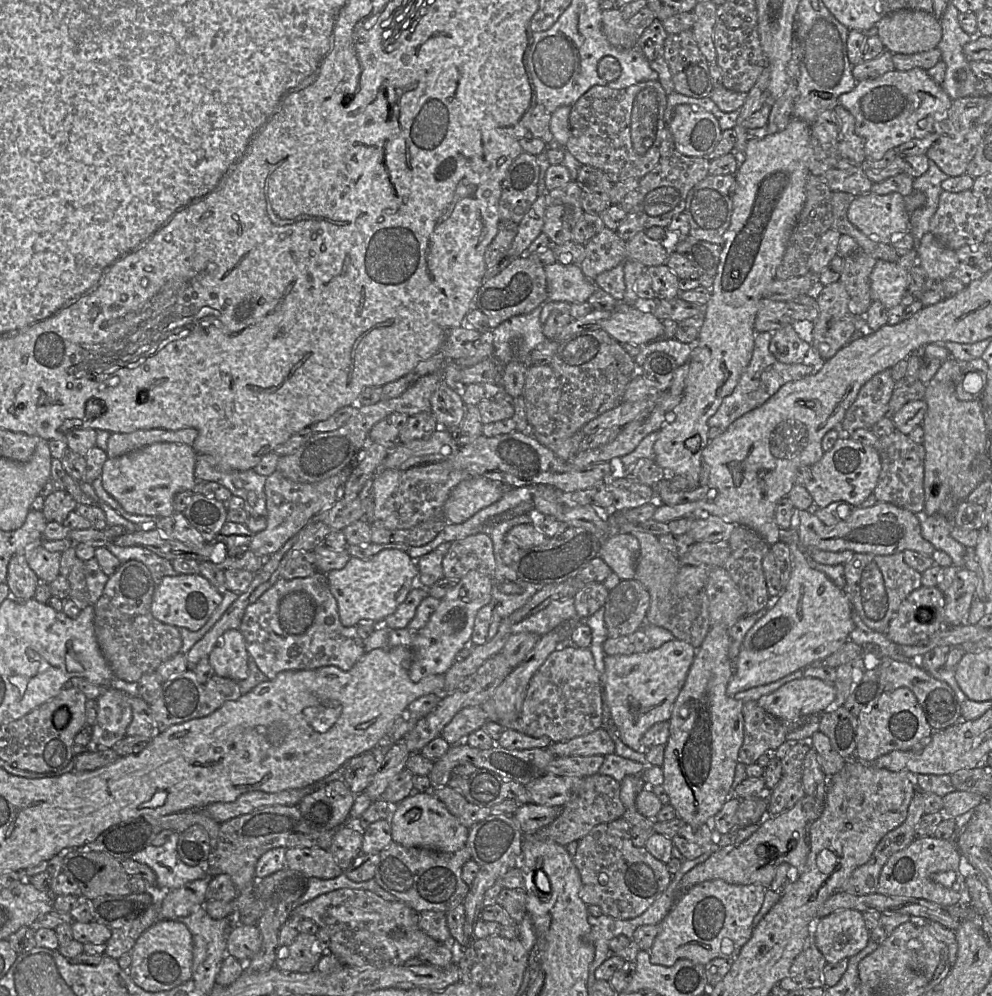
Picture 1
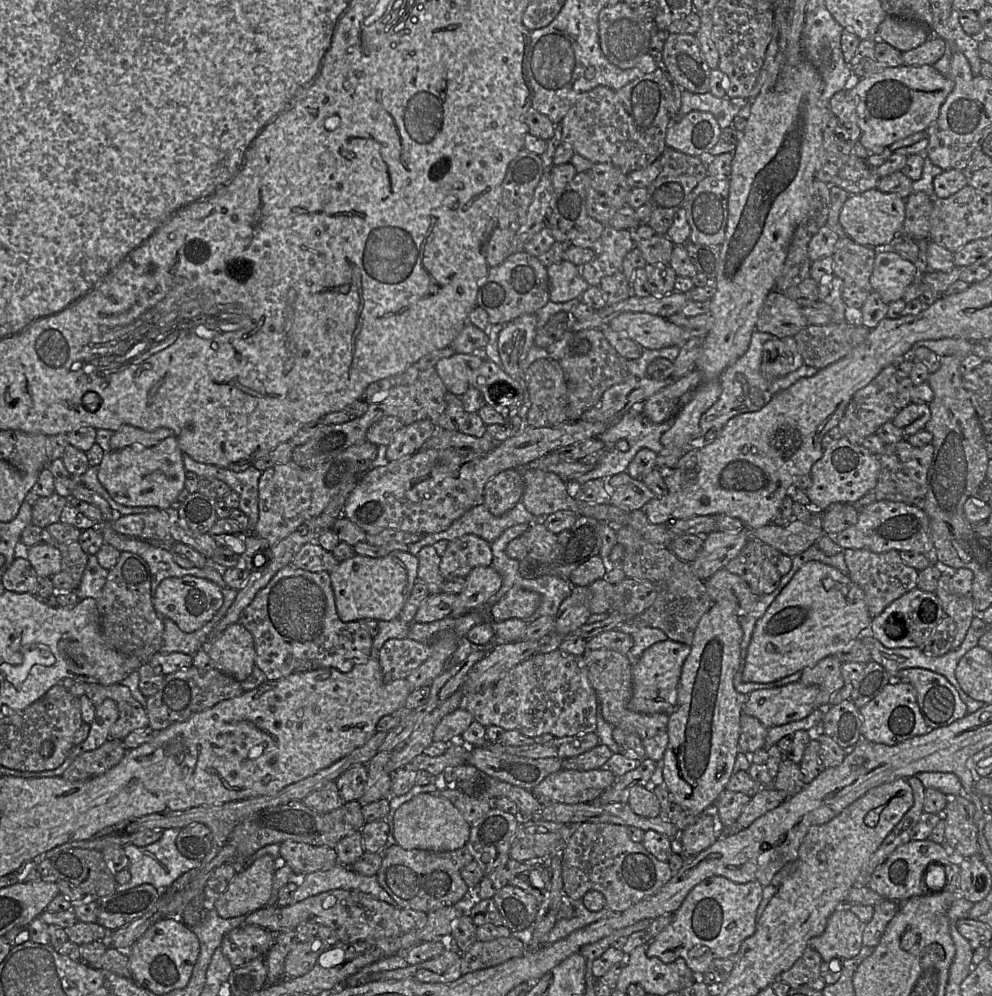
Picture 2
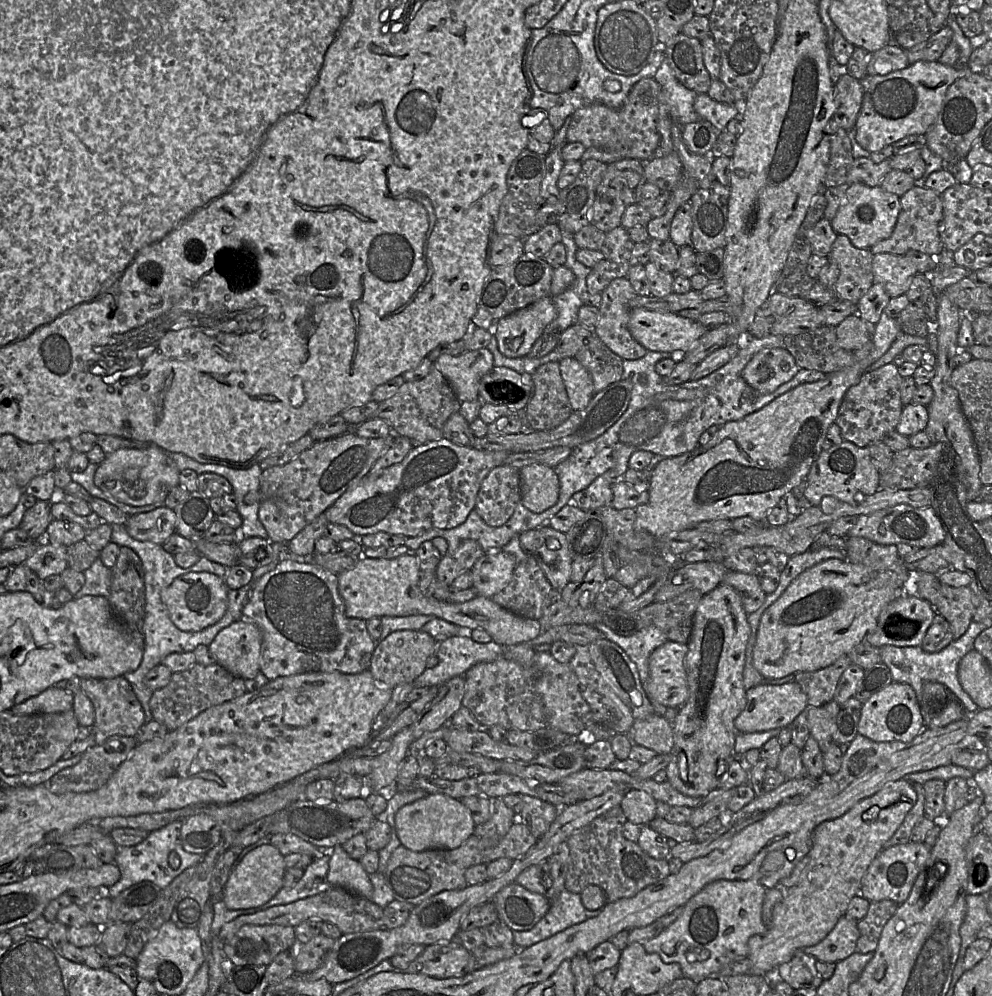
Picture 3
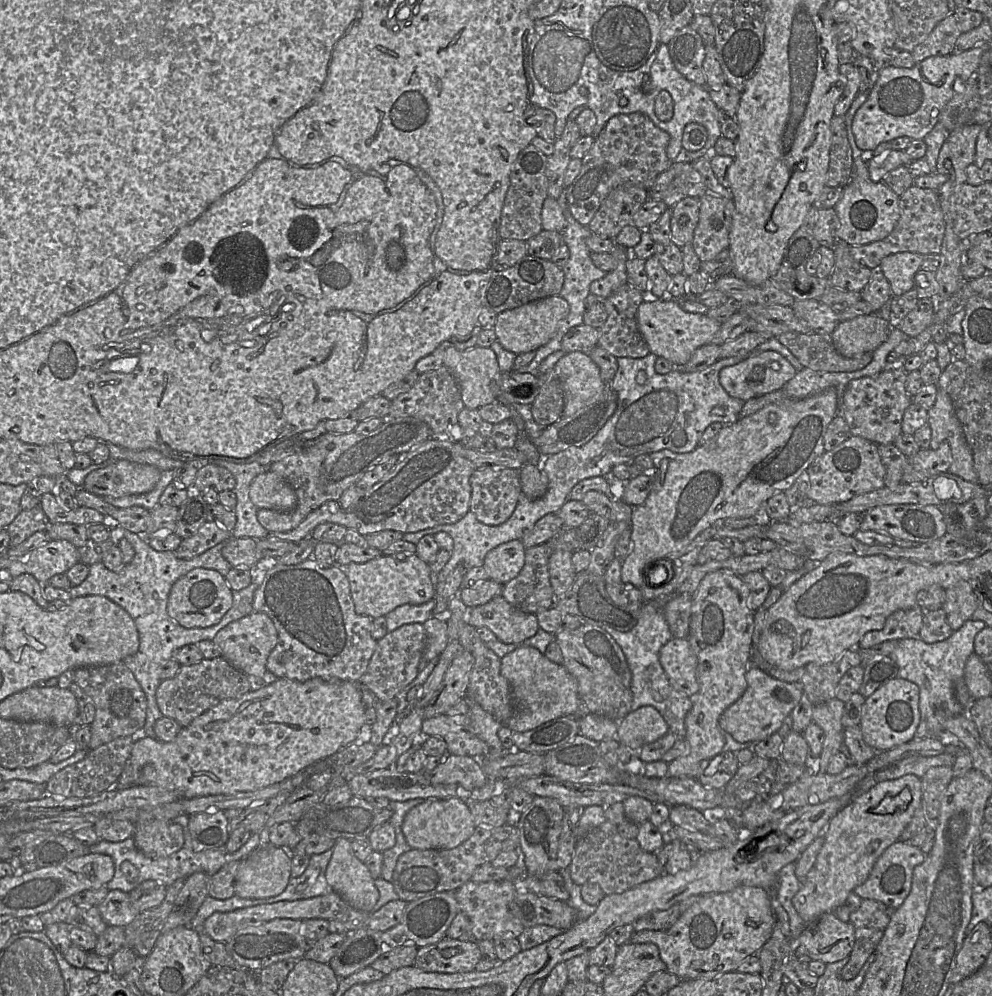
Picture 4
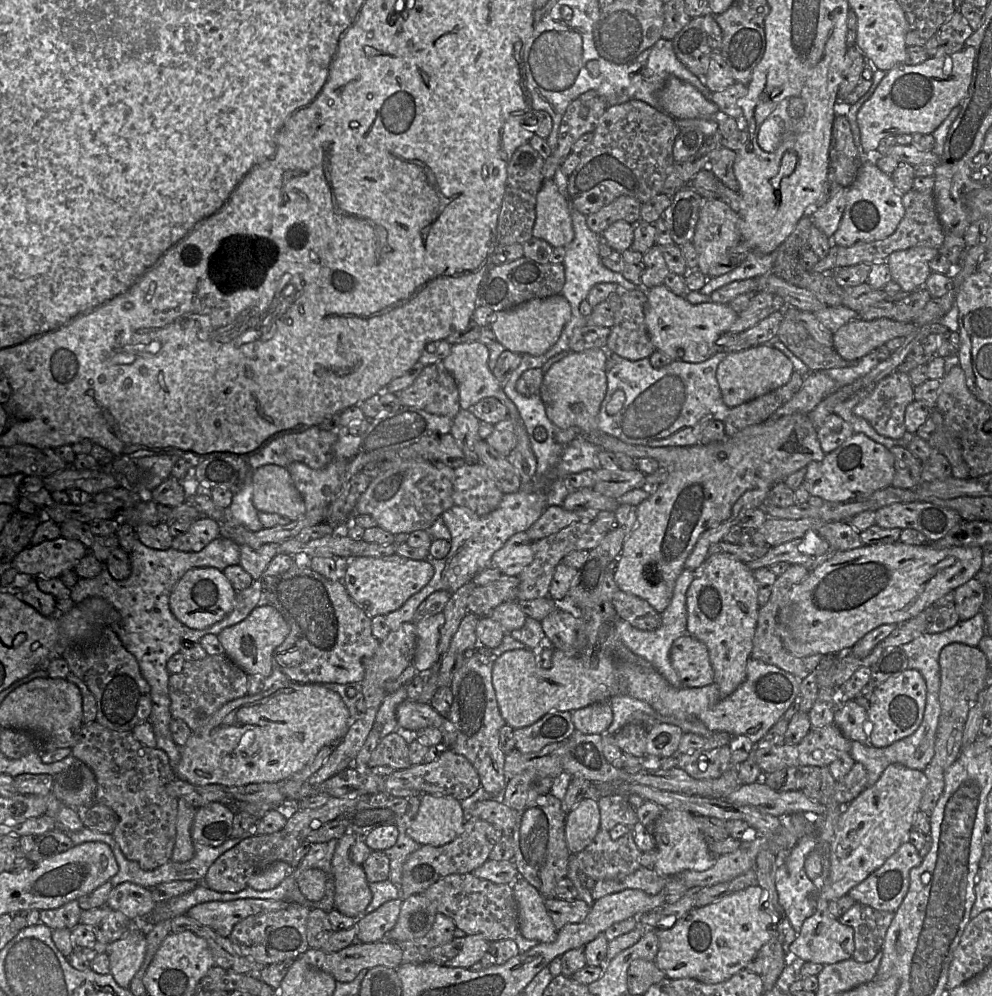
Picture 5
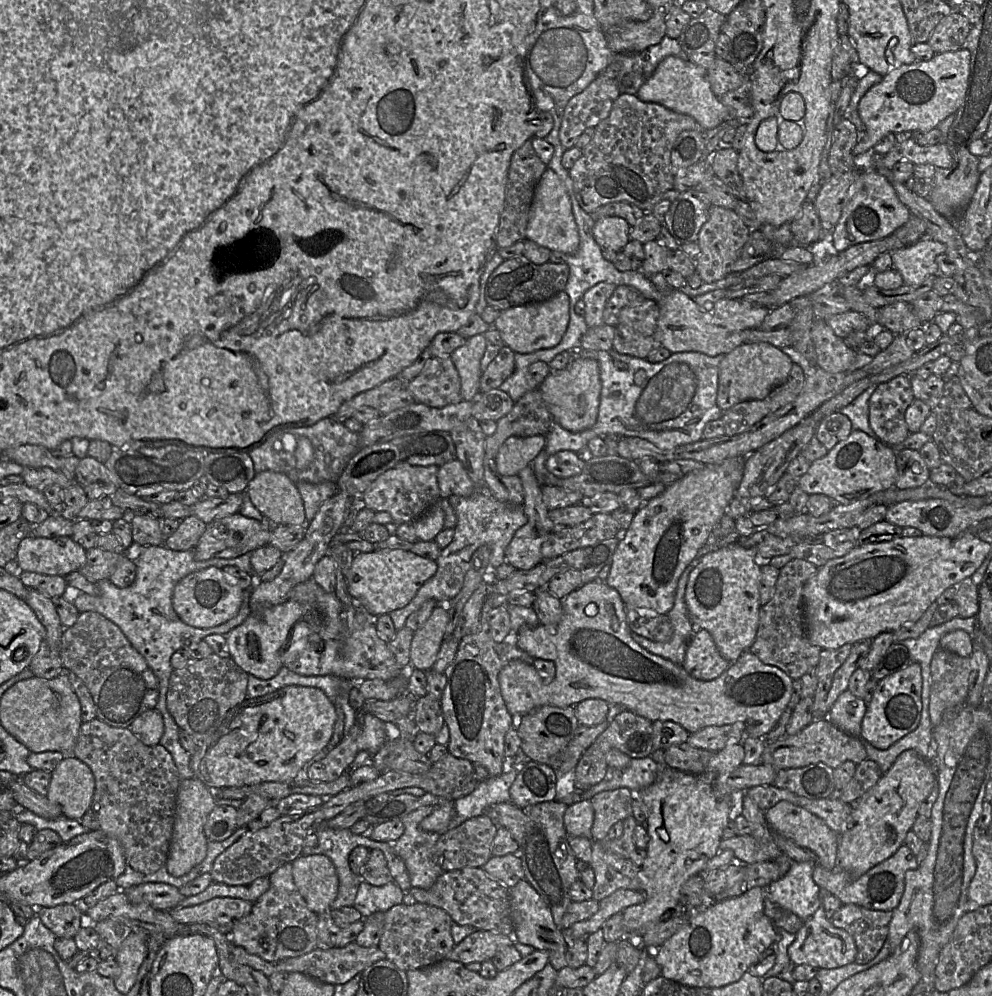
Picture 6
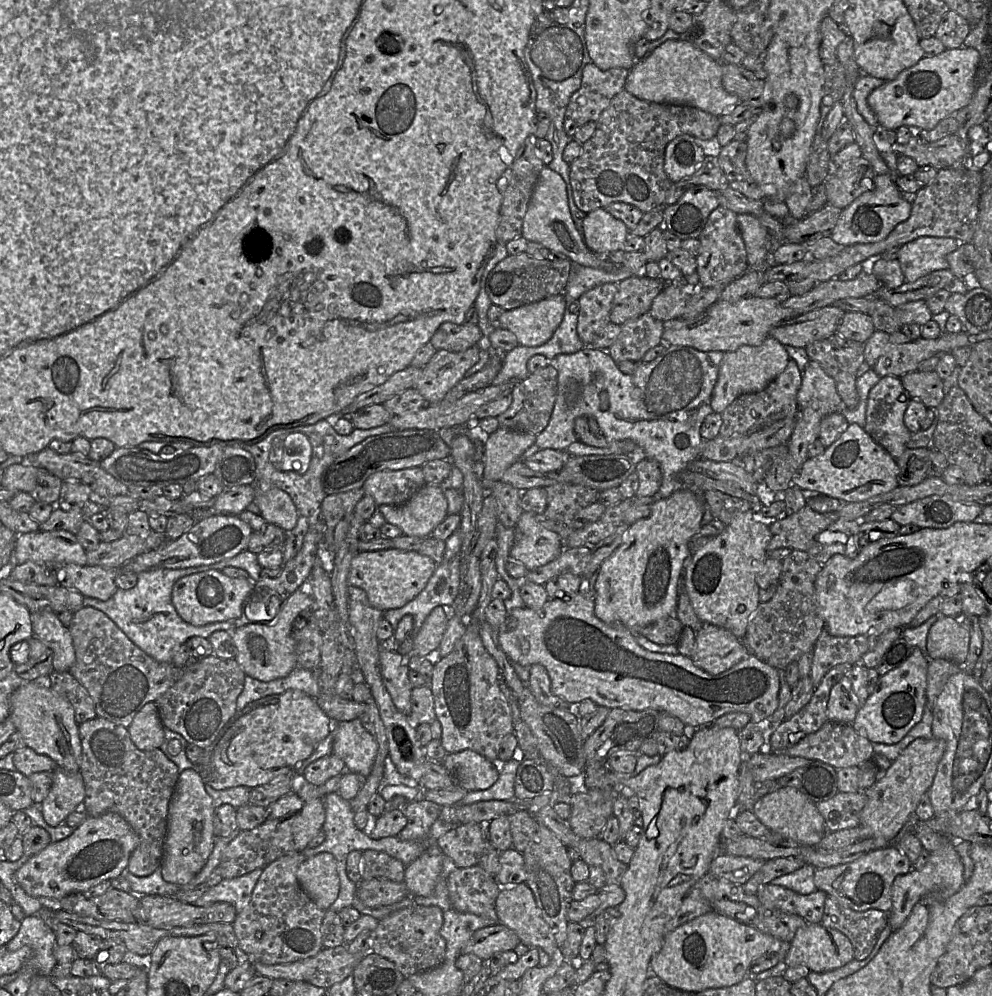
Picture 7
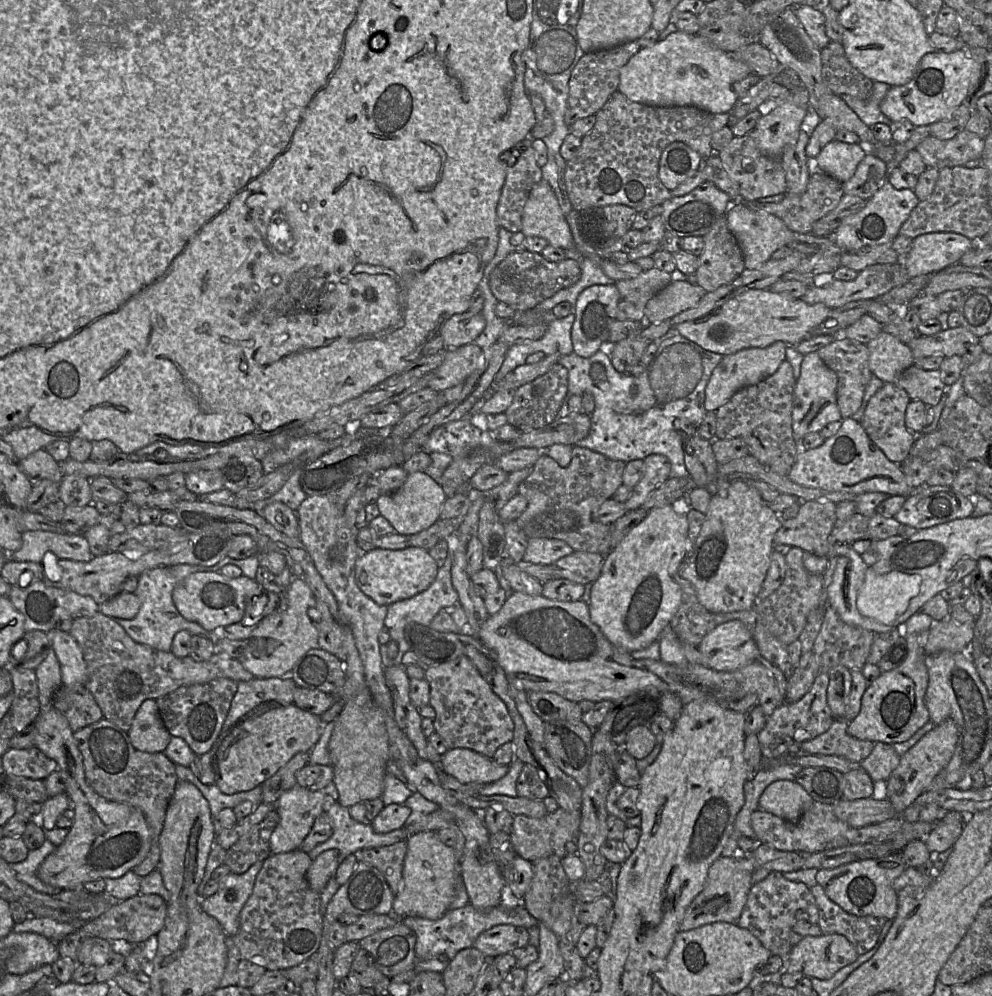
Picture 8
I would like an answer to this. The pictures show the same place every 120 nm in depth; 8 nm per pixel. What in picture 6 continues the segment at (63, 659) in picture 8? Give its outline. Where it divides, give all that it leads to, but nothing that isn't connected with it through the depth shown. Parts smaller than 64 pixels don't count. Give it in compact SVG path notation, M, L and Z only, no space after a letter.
M29 589L24 601L34 611L39 621L45 627L45 642L48 648L50 651L57 651L59 654L59 647L65 628L60 622L52 598L36 590Z

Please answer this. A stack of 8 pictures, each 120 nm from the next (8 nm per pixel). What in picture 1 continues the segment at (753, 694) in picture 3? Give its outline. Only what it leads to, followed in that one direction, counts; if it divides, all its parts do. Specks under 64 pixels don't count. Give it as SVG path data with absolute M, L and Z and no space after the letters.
M802 677L762 696L757 704L779 719L806 718L832 708L836 704L836 689L833 683Z

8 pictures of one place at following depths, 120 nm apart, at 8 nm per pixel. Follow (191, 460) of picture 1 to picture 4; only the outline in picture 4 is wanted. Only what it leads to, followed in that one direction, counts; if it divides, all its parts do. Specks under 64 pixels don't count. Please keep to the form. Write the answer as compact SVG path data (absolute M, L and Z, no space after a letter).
M126 459L109 460L104 465L85 478L83 488L89 493L112 497L144 494L154 489L161 476L156 466Z

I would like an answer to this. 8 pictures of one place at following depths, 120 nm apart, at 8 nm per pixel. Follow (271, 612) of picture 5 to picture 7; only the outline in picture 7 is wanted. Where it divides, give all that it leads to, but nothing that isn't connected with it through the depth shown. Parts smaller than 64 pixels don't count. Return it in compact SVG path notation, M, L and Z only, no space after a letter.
M303 585L286 601L272 623L248 624L235 628L232 633L236 646L235 661L246 675L262 682L269 682L289 675L297 666L295 640L292 636L293 623L301 612L311 610L314 600Z

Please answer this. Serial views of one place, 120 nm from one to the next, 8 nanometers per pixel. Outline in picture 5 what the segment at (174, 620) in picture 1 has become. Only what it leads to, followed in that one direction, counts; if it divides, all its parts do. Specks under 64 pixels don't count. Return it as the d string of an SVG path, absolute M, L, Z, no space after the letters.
M214 567L194 568L187 571L170 595L170 609L185 626L203 630L222 621L233 609L237 591L223 571Z

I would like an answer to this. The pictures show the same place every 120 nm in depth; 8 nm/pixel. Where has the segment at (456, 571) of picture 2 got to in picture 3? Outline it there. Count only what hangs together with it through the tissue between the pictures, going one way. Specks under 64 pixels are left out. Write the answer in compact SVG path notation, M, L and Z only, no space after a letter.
M472 539L464 540L452 555L441 558L435 578L451 588L453 581L461 574L470 571L475 562L485 554L480 544Z

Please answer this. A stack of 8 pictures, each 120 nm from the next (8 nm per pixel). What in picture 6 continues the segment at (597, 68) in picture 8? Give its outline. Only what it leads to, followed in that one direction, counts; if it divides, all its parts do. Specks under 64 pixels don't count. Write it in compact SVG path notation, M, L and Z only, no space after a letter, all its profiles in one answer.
M599 74L581 93L573 96L567 103L559 131L559 139L565 149L575 146L578 137L587 129L595 128L605 119L613 102L620 95L617 81Z

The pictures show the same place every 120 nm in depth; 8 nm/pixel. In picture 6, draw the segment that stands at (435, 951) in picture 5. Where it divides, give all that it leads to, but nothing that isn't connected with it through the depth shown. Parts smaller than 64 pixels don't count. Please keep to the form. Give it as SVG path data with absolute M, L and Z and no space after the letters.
M476 930L455 945L446 959L460 962L463 965L474 962L482 963L491 960L501 948L512 944L514 944L513 936Z

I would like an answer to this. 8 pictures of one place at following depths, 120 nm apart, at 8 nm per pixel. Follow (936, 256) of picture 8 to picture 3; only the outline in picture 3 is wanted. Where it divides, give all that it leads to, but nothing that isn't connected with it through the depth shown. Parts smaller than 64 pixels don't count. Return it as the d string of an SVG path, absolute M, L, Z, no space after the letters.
M875 254L872 261L874 282L881 283L889 297L905 294L912 278L918 273L905 255Z

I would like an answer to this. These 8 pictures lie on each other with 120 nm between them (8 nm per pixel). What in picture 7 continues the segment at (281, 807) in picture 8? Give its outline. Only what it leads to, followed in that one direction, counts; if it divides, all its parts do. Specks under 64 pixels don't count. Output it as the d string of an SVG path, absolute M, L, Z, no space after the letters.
M294 773L291 792L304 802L302 809L293 815L292 834L296 851L302 852L322 829L325 821L324 798L327 794L338 791L342 774L315 786L309 783L303 774Z

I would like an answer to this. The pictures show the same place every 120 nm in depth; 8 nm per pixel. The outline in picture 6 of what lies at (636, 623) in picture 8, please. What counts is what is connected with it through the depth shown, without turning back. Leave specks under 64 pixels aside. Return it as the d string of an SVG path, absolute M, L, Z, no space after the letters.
M737 456L727 458L720 463L706 464L702 469L683 475L666 486L661 494L642 504L629 528L620 538L613 555L610 573L605 580L610 587L618 591L625 606L659 614L667 614L672 609L682 572L706 543L713 528L720 523L726 507L732 501L742 481L745 457Z

